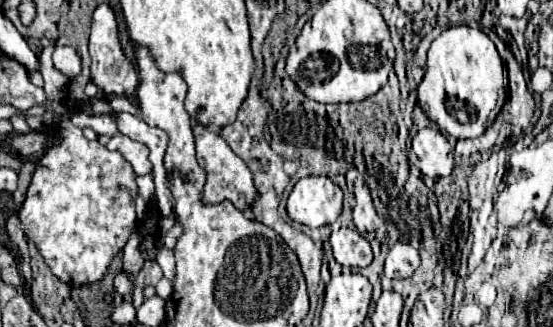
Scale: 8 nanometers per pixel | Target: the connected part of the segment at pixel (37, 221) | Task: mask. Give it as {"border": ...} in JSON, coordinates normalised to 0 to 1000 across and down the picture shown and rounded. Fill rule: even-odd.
{"border":[[[125,364],[110,370],[110,401],[110,437],[85,456],[85,468],[67,498],[42,633],[34,645],[34,676],[49,731],[63,743],[92,835],[114,865],[139,878],[186,853],[201,798],[226,755],[237,706],[244,700],[248,535],[241,529],[241,511],[215,474],[215,462],[197,462],[179,431],[157,431],[150,401]]]}

